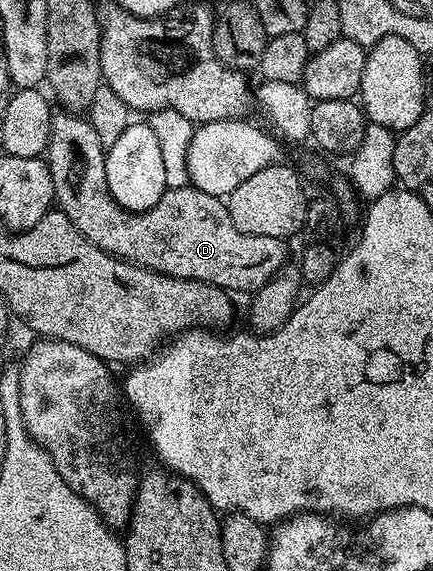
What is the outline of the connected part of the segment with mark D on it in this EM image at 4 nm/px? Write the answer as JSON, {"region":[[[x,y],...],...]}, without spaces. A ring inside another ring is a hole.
{"region":[[[67,111],[57,112],[53,116],[46,160],[56,192],[55,204],[59,212],[65,213],[70,223],[78,227],[78,231],[87,241],[94,243],[111,257],[119,257],[120,260],[133,265],[142,265],[162,275],[194,279],[216,285],[220,289],[227,289],[233,294],[247,293],[247,295],[254,294],[285,268],[283,266],[285,242],[281,238],[250,235],[246,231],[238,231],[238,227],[234,227],[234,219],[230,219],[227,204],[219,197],[206,195],[206,191],[196,189],[190,183],[168,188],[162,199],[158,199],[156,206],[144,213],[132,213],[124,209],[114,199],[106,183],[105,152],[106,146],[98,139],[98,133],[88,122],[87,116]]]}

